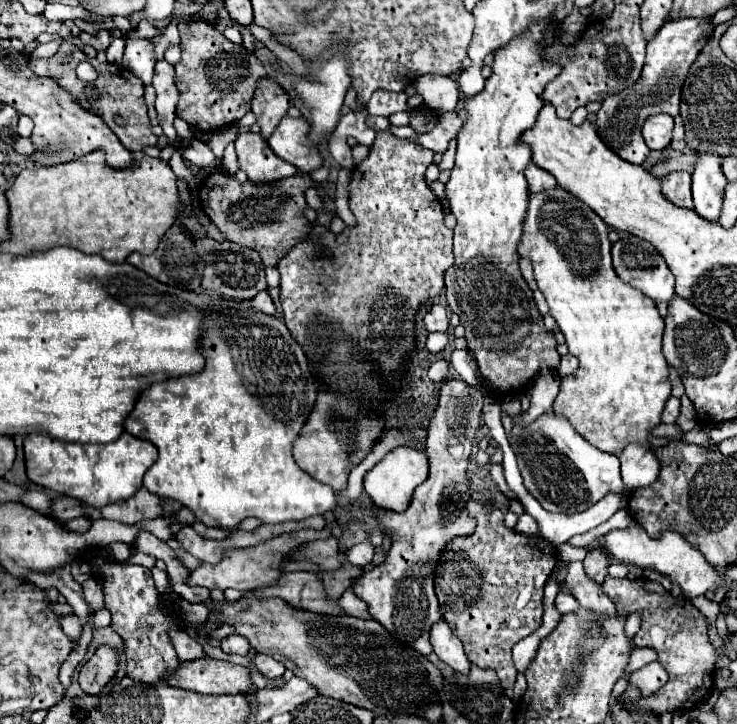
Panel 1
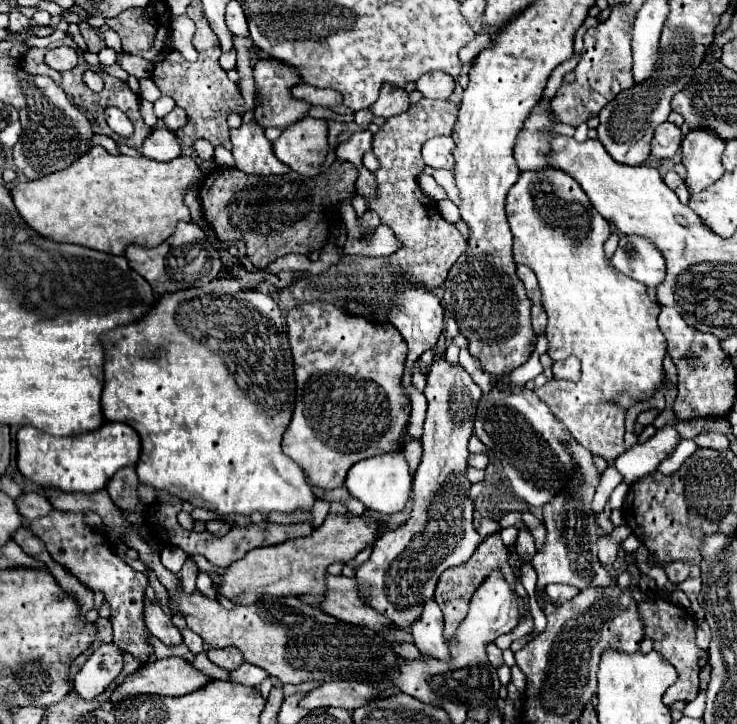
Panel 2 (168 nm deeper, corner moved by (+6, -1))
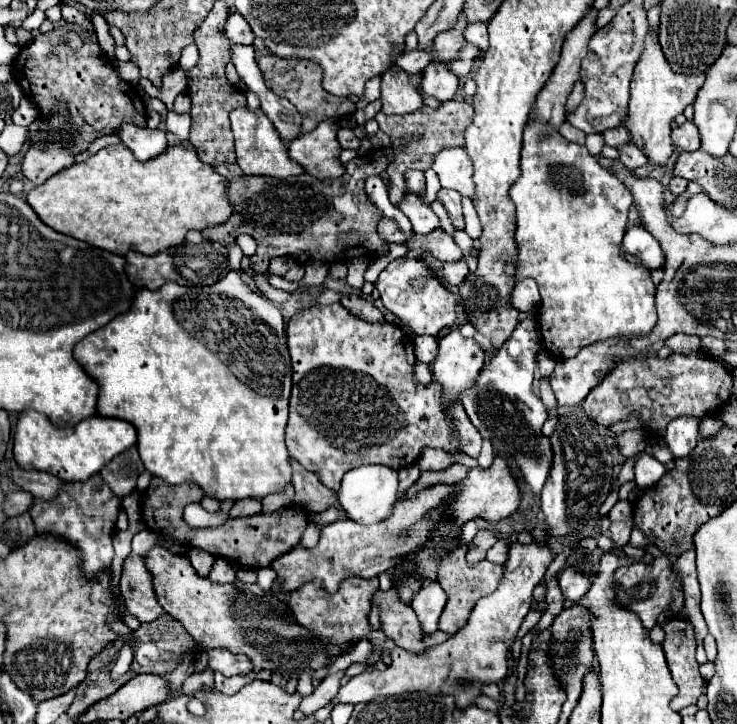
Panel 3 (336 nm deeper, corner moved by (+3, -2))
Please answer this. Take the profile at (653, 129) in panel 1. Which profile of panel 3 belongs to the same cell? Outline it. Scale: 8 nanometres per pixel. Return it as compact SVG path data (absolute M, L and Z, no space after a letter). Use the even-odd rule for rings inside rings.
M687 121L681 127L673 129L671 139L673 139L673 149L677 153L699 149L699 133L697 133L697 127L691 121Z

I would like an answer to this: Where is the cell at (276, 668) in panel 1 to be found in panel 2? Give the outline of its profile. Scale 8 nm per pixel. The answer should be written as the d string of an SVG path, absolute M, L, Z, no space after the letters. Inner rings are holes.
M244 662L238 670L234 670L234 672L230 674L228 680L230 680L230 682L236 682L236 684L242 684L242 686L260 686L266 676L268 676L268 674L266 674L262 668Z

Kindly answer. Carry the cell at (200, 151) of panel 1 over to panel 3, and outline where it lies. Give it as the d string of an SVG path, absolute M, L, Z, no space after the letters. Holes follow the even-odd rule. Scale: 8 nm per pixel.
M125 123L117 135L139 161L149 161L167 149L167 135L161 129L139 129L131 123Z

